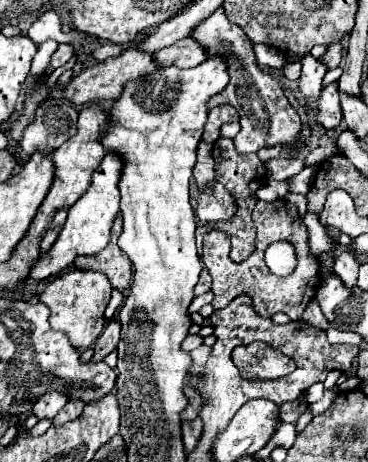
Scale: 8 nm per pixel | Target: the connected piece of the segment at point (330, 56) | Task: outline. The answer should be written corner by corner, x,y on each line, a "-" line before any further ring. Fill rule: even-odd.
333,43
333,45
327,47
325,55
319,57
319,61
321,61
323,65
327,65
327,69
333,69
333,67
339,67
341,57
343,57
343,45
341,45
341,43

